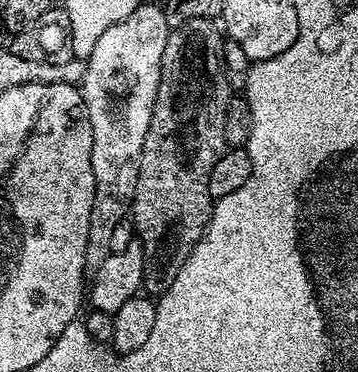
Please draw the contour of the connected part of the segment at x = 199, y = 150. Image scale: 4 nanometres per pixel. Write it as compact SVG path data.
M205 17L188 19L188 23L173 26L164 47L160 87L156 91L151 122L144 138L135 197L129 210L146 264L142 283L150 295L161 295L172 287L172 279L176 279L188 255L206 234L202 230L202 221L206 221L206 173L210 173L210 165L214 165L214 157L218 157L218 149L222 149L222 109L226 109L226 101L232 96L224 67L226 40L219 22Z

